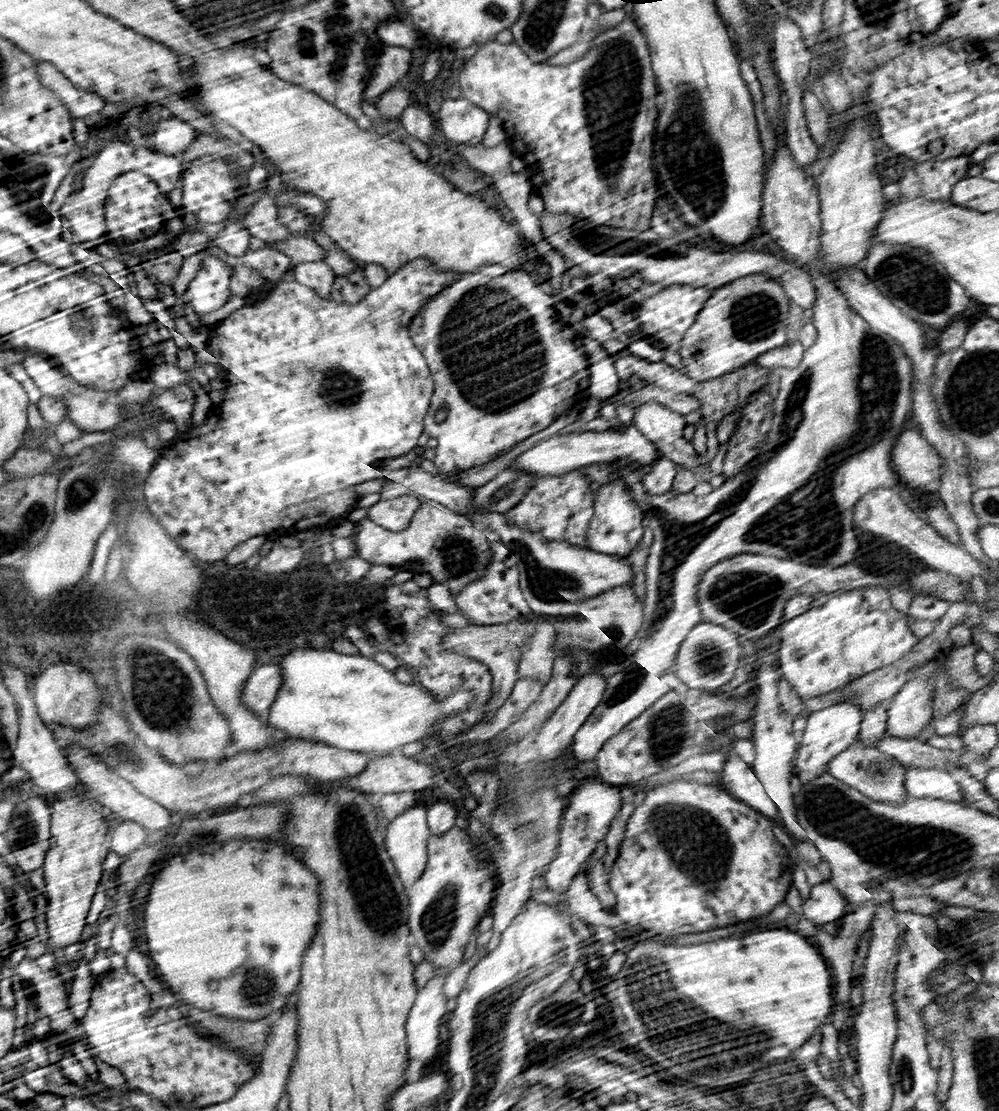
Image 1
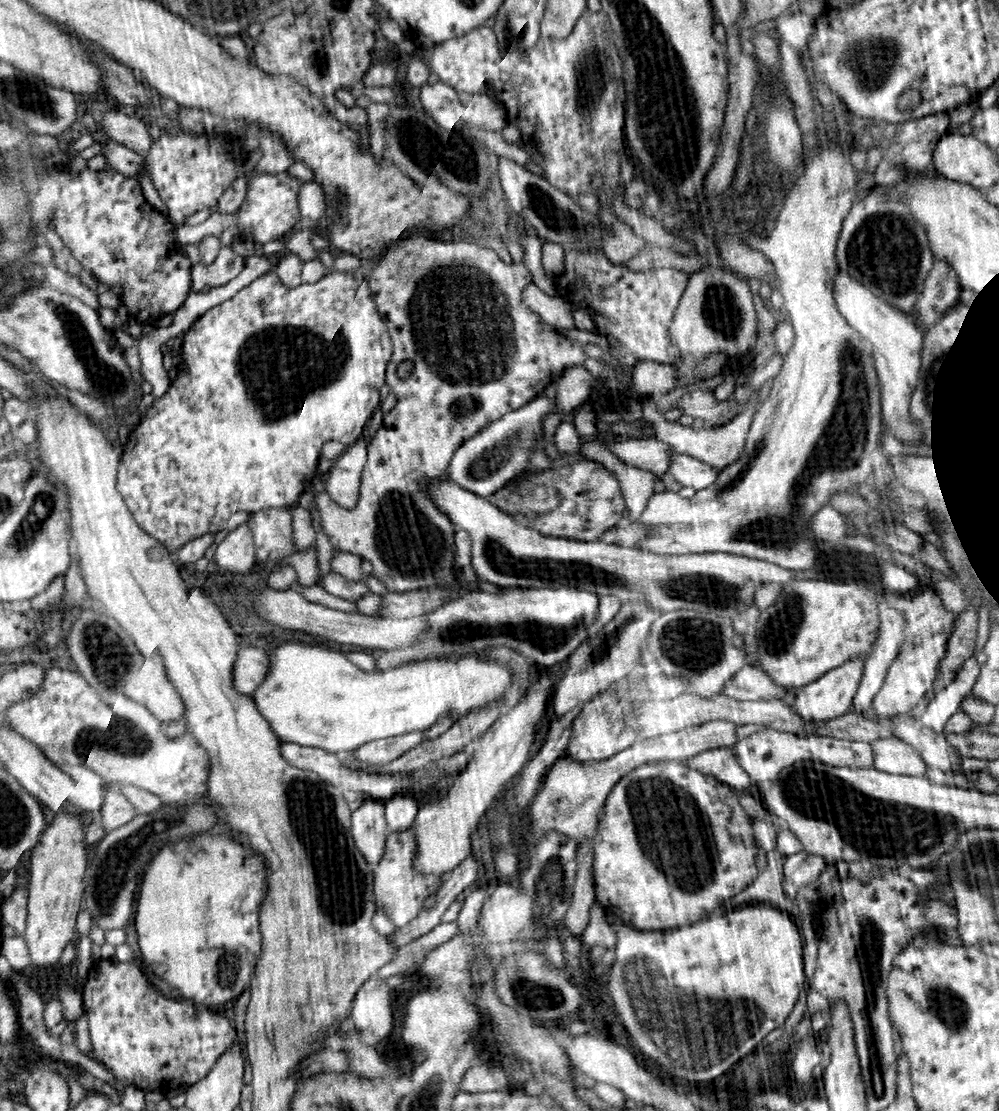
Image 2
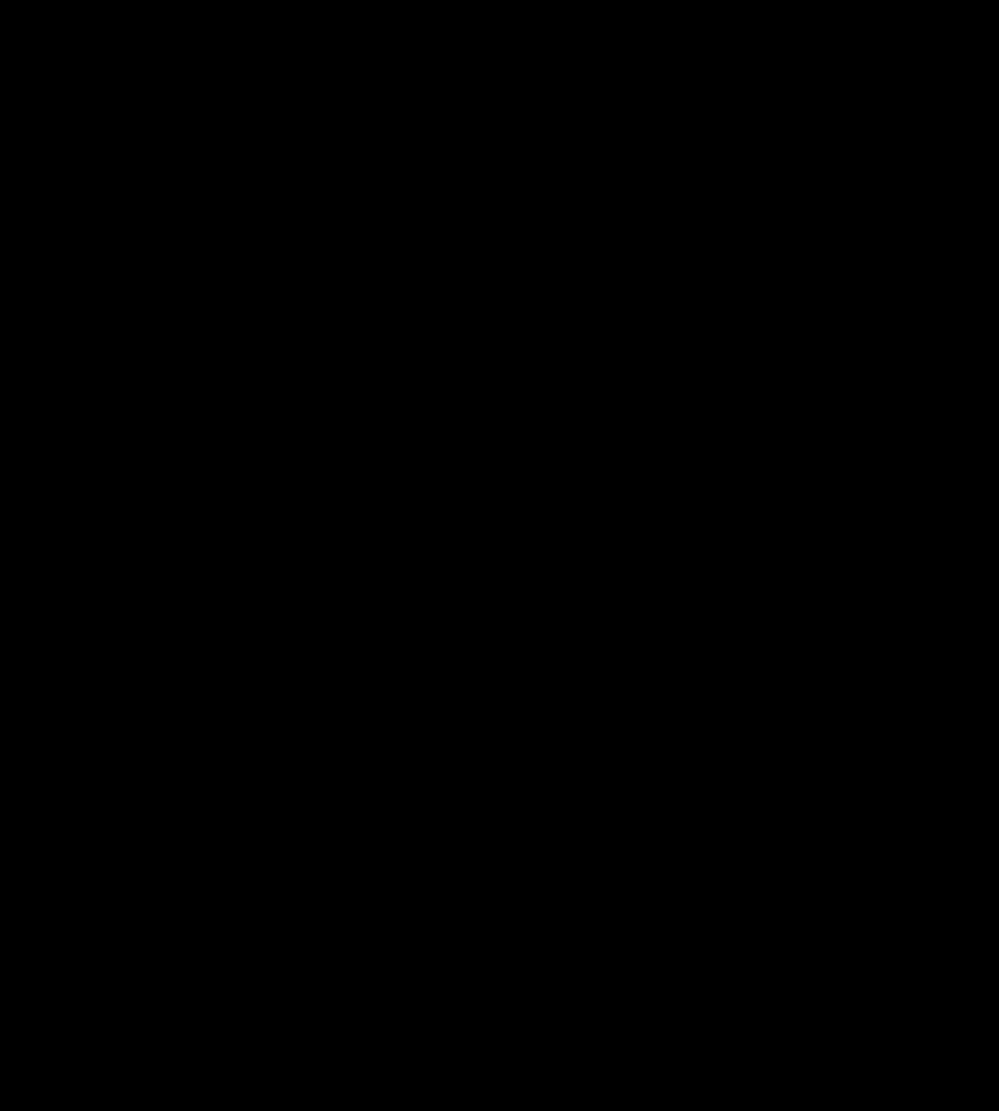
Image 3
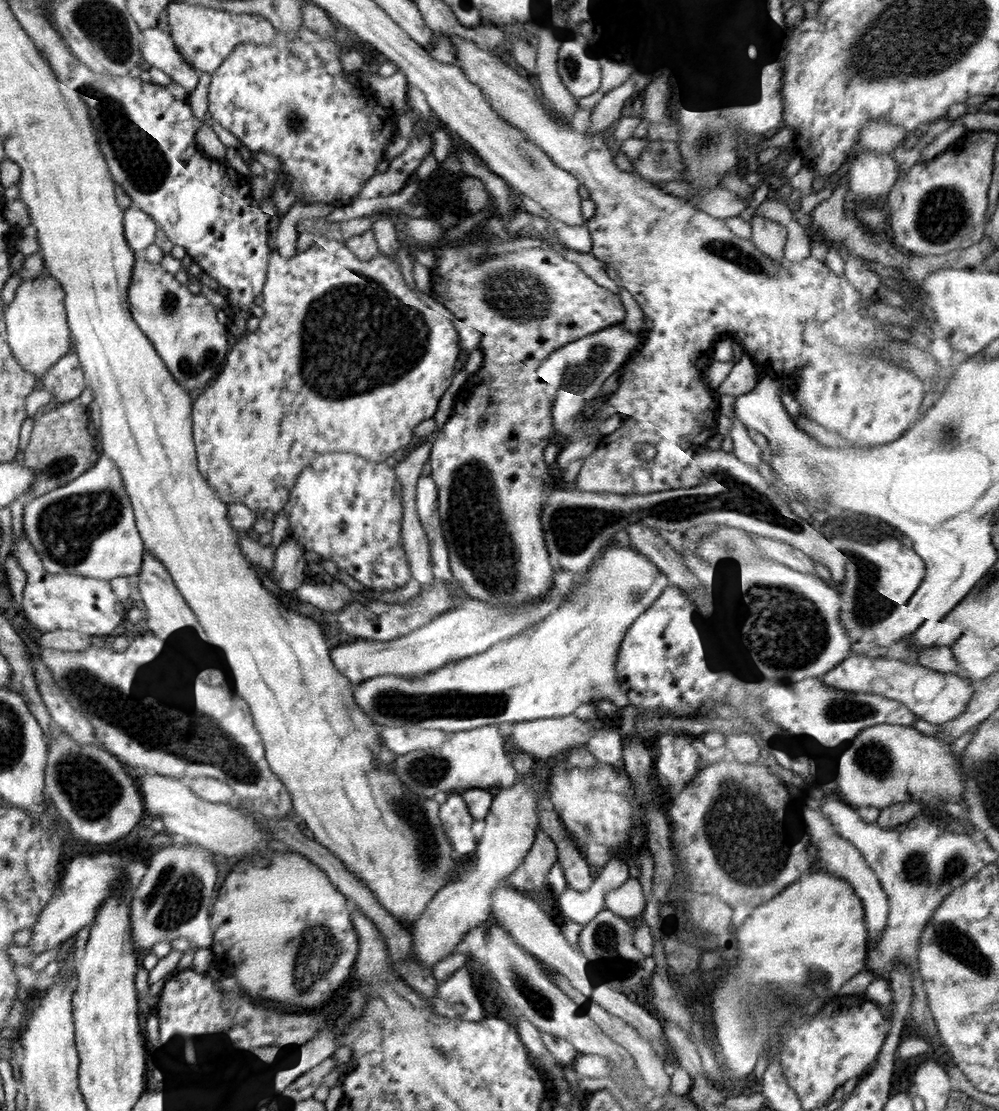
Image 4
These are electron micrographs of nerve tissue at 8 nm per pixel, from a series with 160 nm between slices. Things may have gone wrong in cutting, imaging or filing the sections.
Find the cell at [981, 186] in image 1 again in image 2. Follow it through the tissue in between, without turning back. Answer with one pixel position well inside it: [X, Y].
[957, 157]

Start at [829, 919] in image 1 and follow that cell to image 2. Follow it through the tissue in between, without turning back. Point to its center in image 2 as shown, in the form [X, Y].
[802, 869]

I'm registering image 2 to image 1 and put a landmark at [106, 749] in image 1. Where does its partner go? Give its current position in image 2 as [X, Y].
[81, 738]

